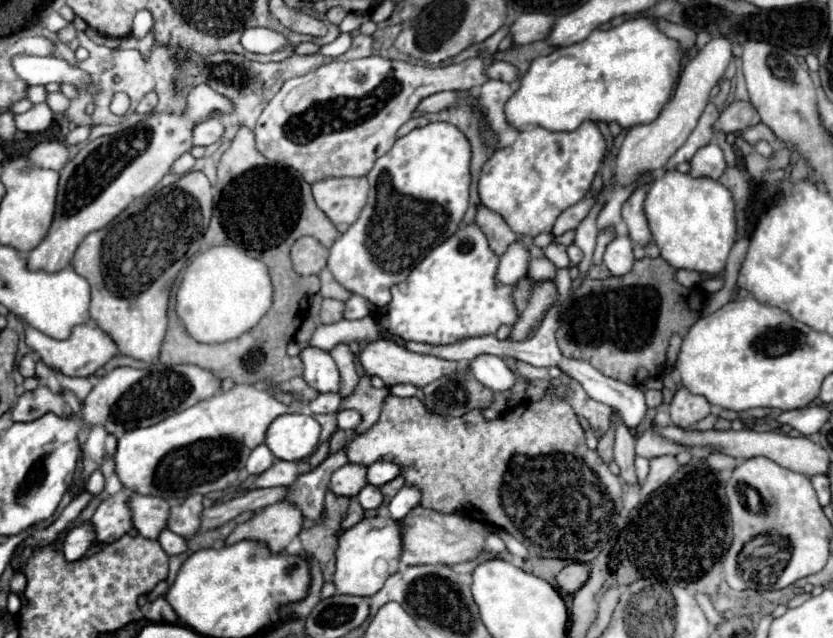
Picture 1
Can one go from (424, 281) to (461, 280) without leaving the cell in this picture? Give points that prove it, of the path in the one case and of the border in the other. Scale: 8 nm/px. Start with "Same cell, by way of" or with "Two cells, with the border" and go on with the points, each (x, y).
Same cell, by way of (456, 286)

